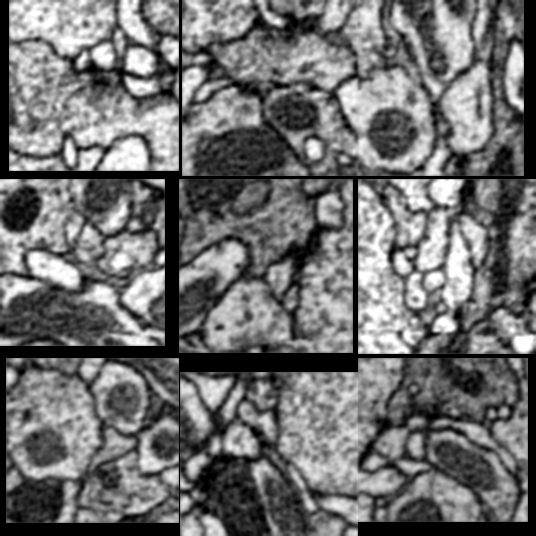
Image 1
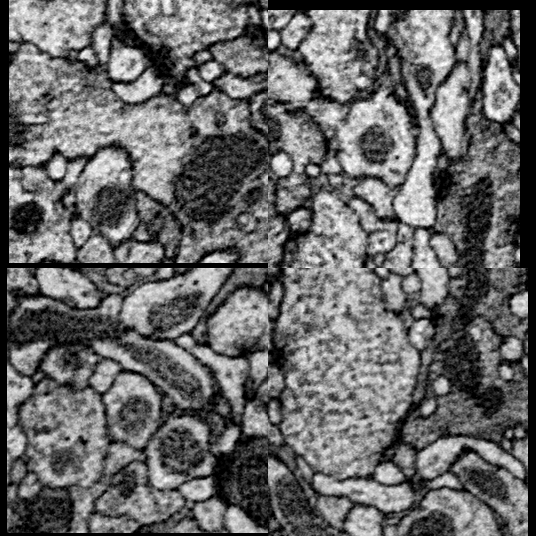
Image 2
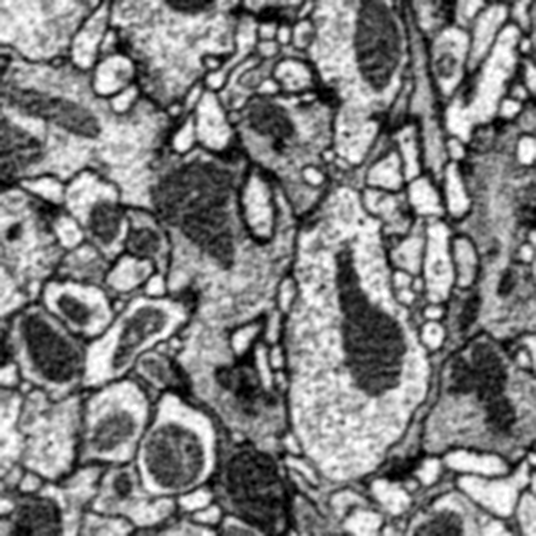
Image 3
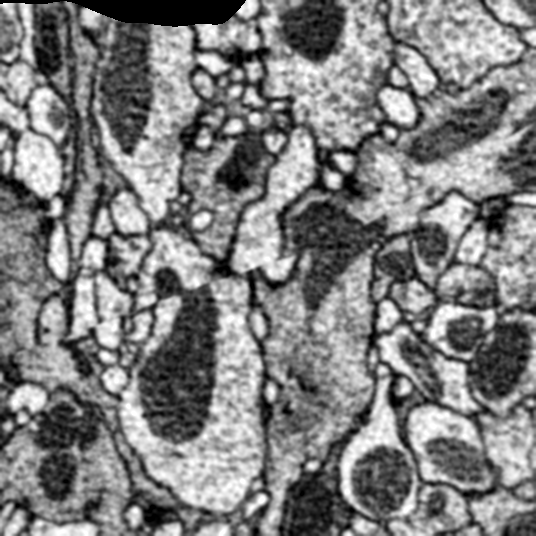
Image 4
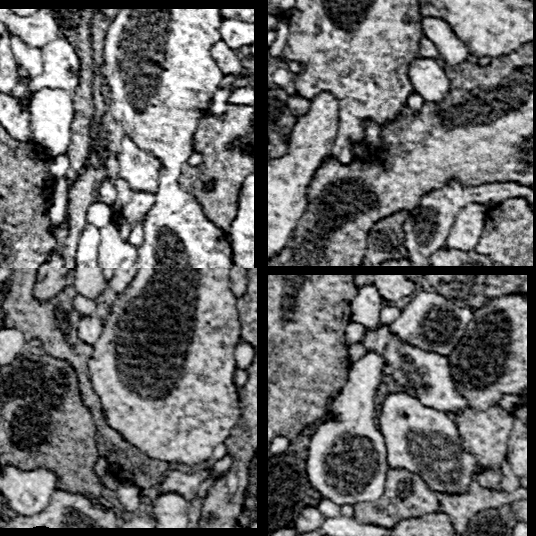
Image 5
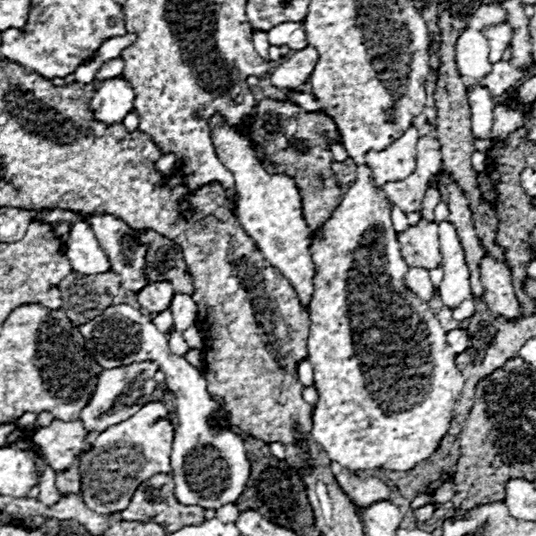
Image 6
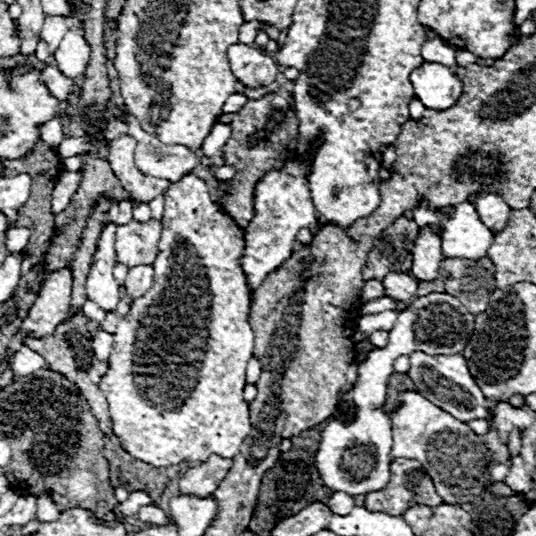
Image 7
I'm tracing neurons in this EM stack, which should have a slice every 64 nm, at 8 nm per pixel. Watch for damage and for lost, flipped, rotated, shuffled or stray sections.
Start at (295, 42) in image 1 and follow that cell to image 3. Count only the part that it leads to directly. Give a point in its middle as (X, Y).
(294, 77)

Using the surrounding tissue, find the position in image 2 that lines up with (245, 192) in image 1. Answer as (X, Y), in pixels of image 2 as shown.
(244, 191)

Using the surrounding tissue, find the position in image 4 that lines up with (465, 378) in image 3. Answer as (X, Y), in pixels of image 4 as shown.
(86, 424)

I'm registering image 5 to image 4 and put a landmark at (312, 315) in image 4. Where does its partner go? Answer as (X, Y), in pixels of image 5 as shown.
(293, 293)

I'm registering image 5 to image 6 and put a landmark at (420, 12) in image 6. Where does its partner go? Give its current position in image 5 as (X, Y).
(108, 19)

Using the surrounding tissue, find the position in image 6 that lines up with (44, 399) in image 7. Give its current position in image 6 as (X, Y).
(518, 396)

